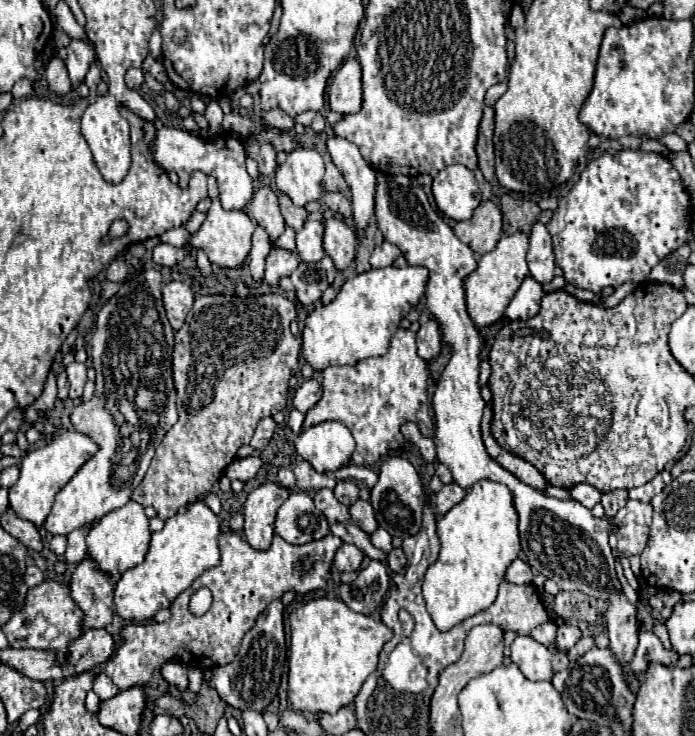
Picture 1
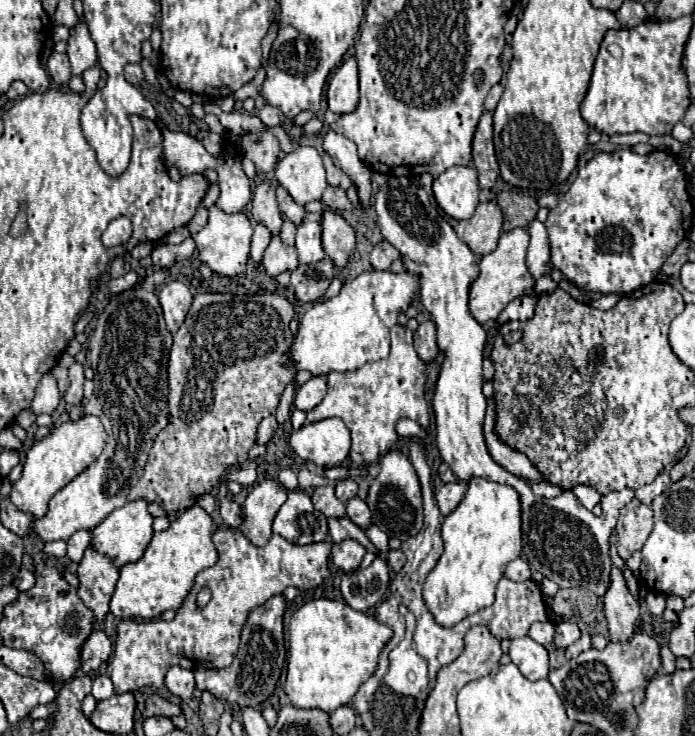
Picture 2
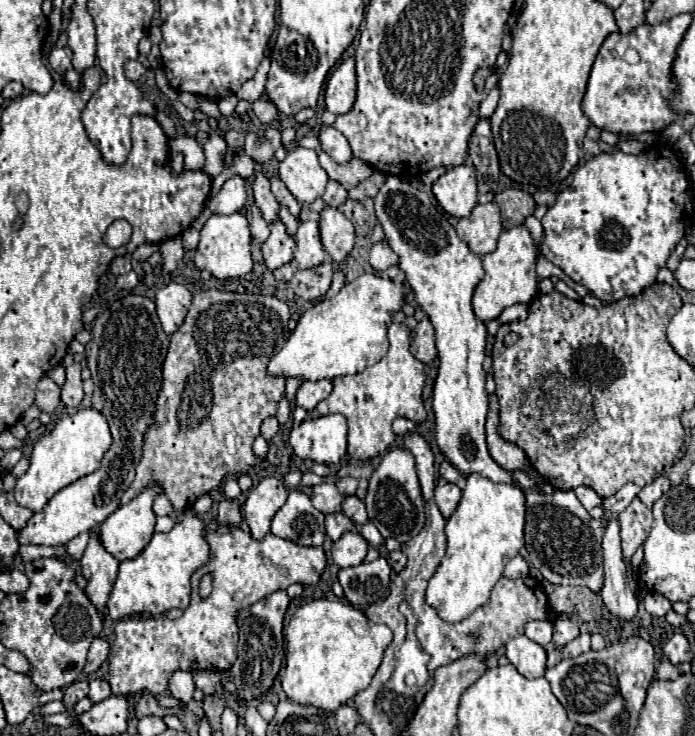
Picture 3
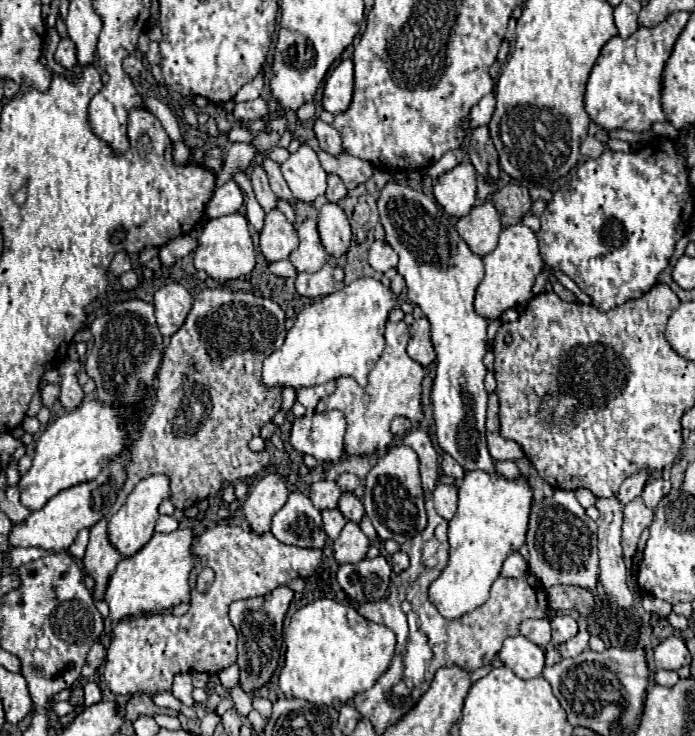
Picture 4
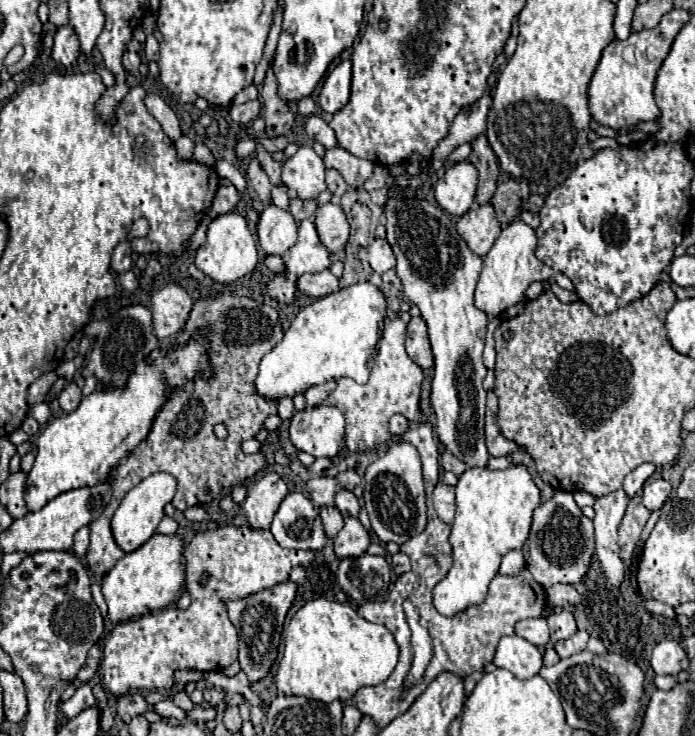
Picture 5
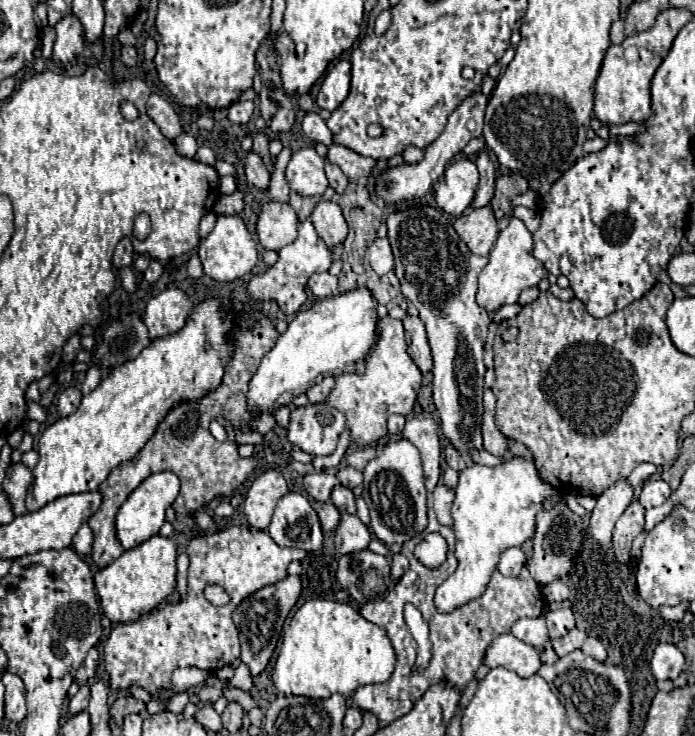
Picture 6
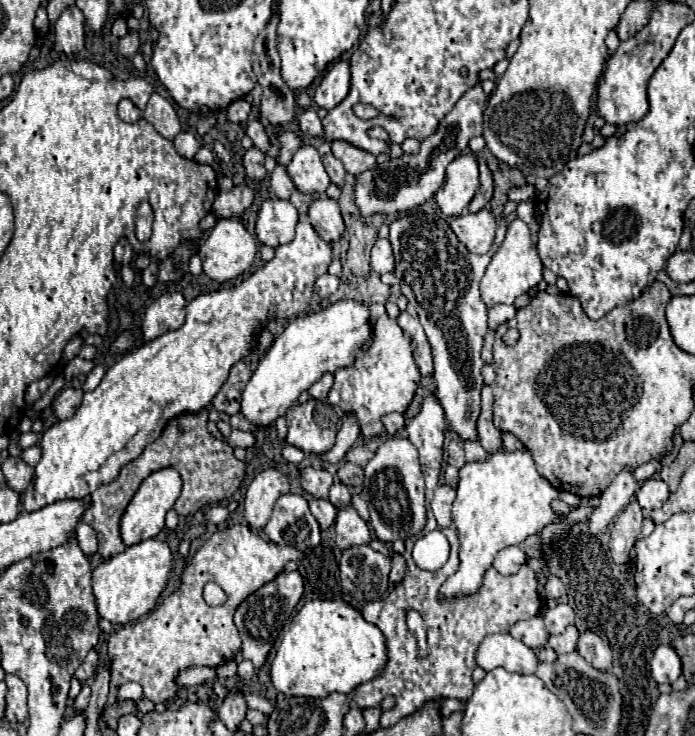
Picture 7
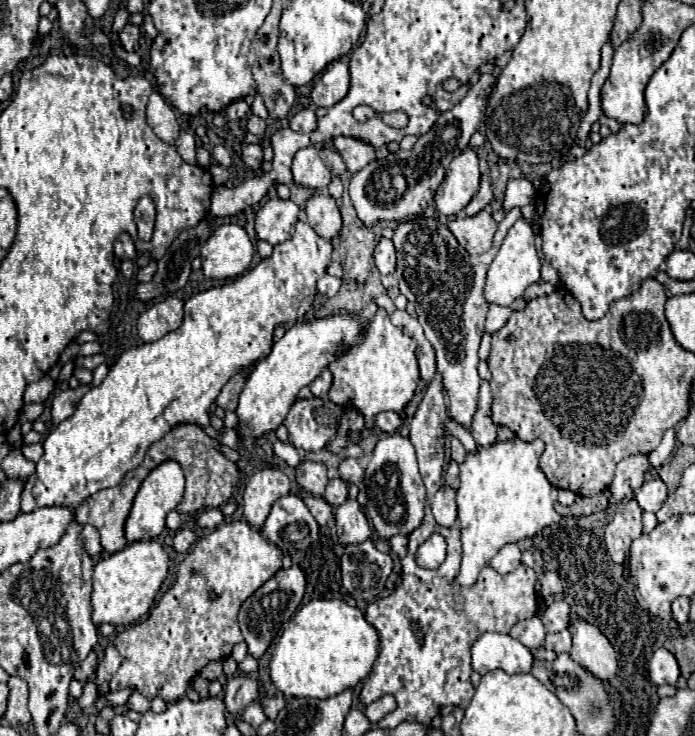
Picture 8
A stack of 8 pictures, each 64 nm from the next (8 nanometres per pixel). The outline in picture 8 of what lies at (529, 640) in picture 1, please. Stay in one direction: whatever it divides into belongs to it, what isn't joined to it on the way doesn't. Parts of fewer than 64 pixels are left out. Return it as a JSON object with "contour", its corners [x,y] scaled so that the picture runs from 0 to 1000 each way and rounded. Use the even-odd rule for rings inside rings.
{"contour":[[[699,859],[679,878],[679,908],[691,916],[714,908],[722,908],[731,916],[763,913],[765,902],[765,886],[731,861]]]}

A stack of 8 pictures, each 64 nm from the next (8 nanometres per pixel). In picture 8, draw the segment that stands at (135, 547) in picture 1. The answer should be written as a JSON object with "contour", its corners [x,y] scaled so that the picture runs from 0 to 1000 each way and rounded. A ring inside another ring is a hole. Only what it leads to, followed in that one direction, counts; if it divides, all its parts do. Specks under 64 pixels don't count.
{"contour":[[[236,628],[227,636],[222,636],[204,655],[193,685],[187,690],[187,698],[178,712],[178,728],[184,736],[199,736],[199,734],[219,734],[224,731],[236,717],[239,717],[239,698],[256,688],[265,671],[265,644],[256,628]]]}

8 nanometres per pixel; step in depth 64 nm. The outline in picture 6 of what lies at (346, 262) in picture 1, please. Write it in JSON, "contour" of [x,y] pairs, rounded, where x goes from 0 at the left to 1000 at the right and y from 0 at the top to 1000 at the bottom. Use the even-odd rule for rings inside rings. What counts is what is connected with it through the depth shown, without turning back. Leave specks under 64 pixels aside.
{"contour":[[[460,272],[458,280],[452,283],[446,299],[449,299],[458,321],[469,329],[472,337],[483,337],[486,332],[495,329],[495,323],[501,318],[501,304],[483,274]]]}

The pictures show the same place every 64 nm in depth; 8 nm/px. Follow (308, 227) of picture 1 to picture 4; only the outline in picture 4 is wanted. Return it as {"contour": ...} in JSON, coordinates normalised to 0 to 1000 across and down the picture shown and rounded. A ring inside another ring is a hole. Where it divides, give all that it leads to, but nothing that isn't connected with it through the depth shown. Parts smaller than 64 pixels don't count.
{"contour":[[[437,299],[426,313],[432,334],[417,345],[417,356],[429,370],[458,370],[469,359],[469,340],[458,323],[455,302]]]}

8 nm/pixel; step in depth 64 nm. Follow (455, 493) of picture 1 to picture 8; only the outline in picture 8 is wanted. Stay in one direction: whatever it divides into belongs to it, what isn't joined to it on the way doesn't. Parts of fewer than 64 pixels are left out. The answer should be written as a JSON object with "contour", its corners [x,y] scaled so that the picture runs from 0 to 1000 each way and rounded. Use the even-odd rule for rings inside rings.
{"contour":[[[636,660],[622,677],[622,696],[633,715],[653,715],[656,712],[656,666],[647,660]]]}

